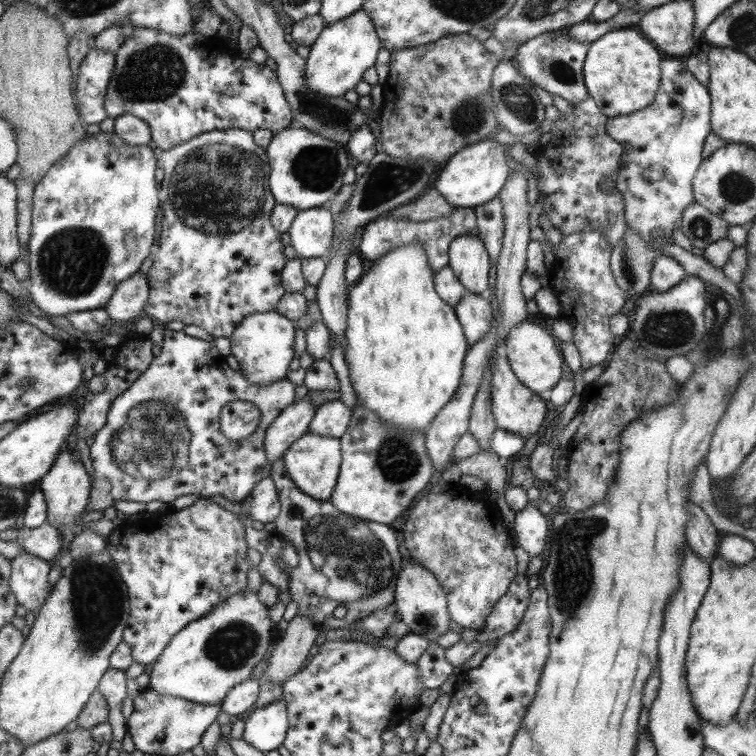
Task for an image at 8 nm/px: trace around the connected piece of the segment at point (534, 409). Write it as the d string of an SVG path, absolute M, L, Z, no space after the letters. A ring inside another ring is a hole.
M504 354L494 355L492 365L489 365L492 372L490 386L492 387L491 401L492 412L495 416L497 428L516 434L526 440L536 434L546 418L546 404L532 389L528 390L525 384L514 375L512 364L505 358Z

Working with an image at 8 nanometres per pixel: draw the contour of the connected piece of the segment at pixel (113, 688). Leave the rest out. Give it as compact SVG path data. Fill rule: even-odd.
M110 667L97 686L108 705L109 715L107 721L113 730L113 739L122 741L127 733L127 721L122 715L122 702L127 697L127 679L125 670Z

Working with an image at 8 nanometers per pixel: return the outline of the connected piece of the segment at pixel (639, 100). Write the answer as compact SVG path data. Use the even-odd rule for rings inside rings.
M614 29L587 44L583 79L591 97L609 117L637 113L652 105L660 88L660 52L641 32Z

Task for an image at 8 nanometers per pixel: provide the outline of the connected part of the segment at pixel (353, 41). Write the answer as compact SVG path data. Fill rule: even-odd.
M364 10L345 20L325 25L305 60L305 85L322 97L344 97L348 90L356 88L370 68L374 68L380 47L381 39L378 38L373 19Z

